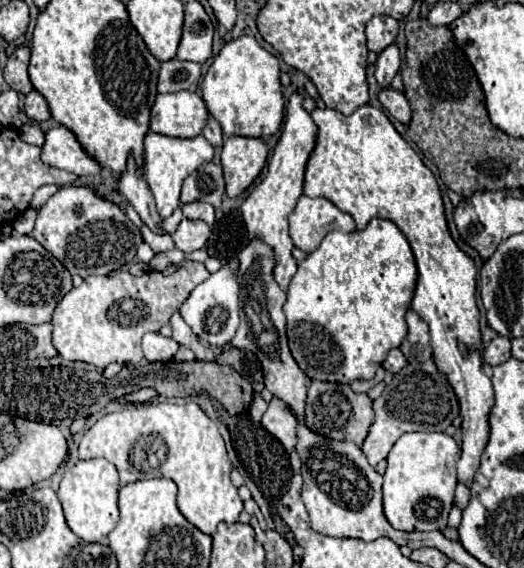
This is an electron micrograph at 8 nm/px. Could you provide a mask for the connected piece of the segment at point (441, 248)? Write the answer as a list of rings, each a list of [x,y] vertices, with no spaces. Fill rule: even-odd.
[[[371,105],[359,107],[355,113],[345,117],[343,113],[335,109],[315,109],[311,113],[315,125],[319,127],[317,145],[309,157],[309,169],[305,171],[305,195],[309,197],[325,197],[331,203],[335,203],[341,211],[349,213],[357,229],[365,229],[367,223],[375,217],[393,221],[403,235],[409,239],[409,245],[417,259],[417,289],[413,295],[411,309],[421,315],[421,319],[429,325],[431,345],[433,345],[433,361],[437,363],[437,369],[449,379],[457,399],[459,399],[459,417],[461,417],[461,431],[463,431],[463,443],[461,443],[461,459],[457,461],[457,481],[471,487],[473,475],[479,469],[481,453],[489,441],[489,411],[495,403],[493,387],[489,377],[483,373],[483,337],[481,337],[481,315],[475,303],[475,279],[477,279],[477,267],[473,259],[459,249],[459,245],[453,241],[447,219],[445,219],[445,207],[441,199],[441,191],[437,185],[435,175],[431,169],[423,165],[419,155],[413,151],[413,147],[397,133],[389,117]],[[459,343],[465,345],[467,355],[459,351]]]

